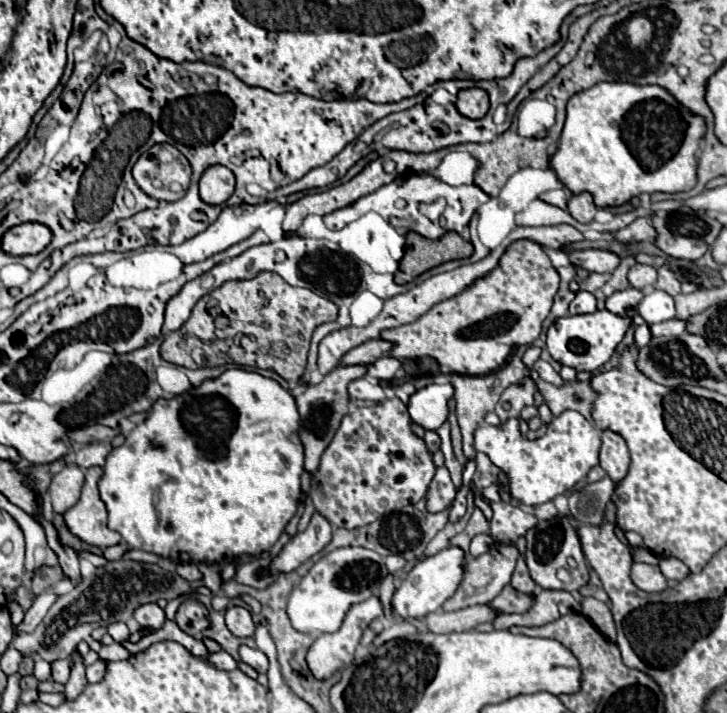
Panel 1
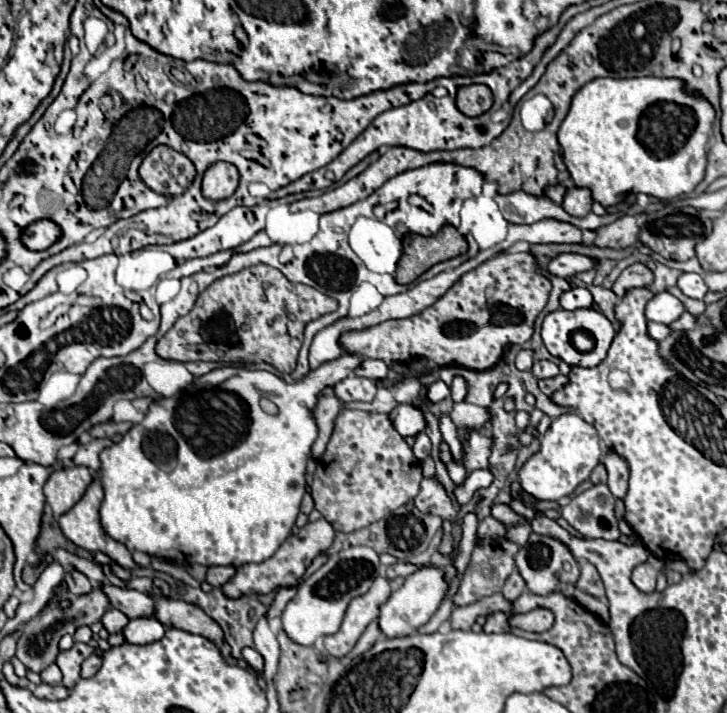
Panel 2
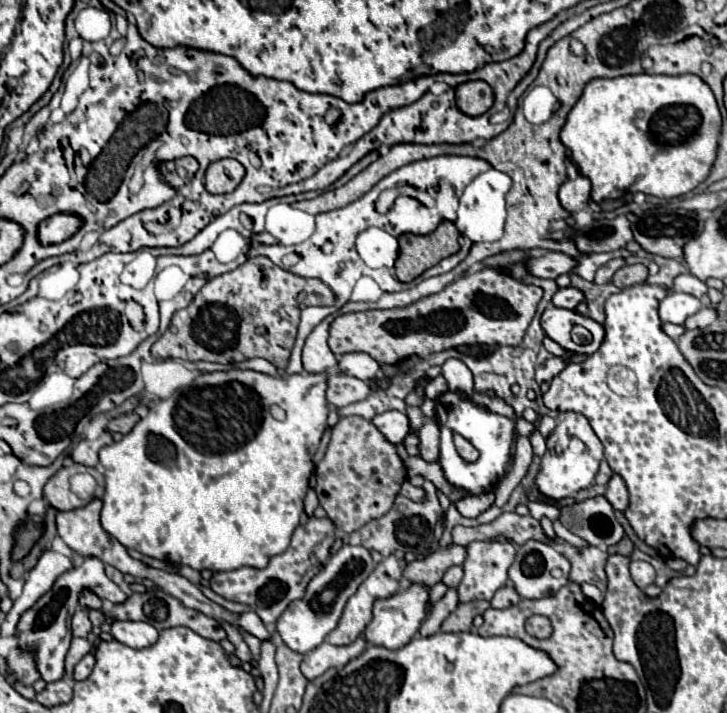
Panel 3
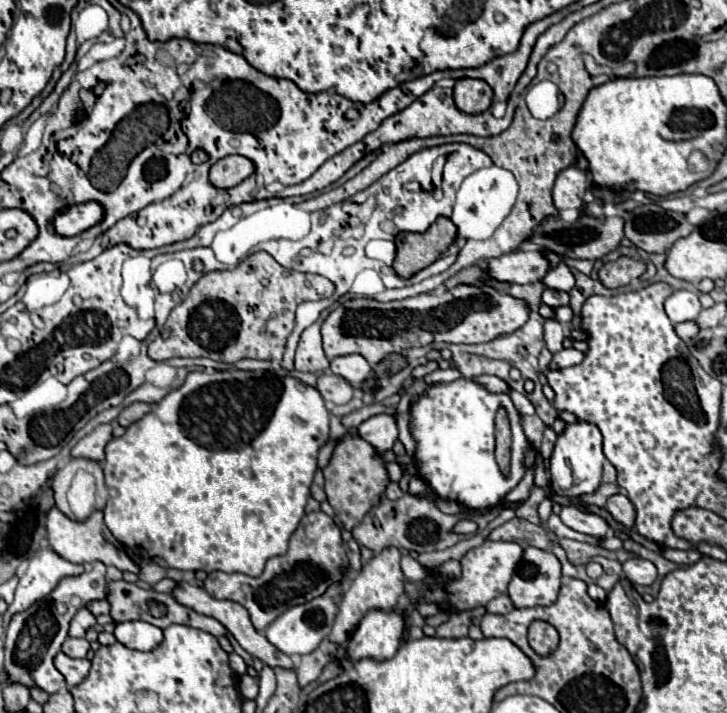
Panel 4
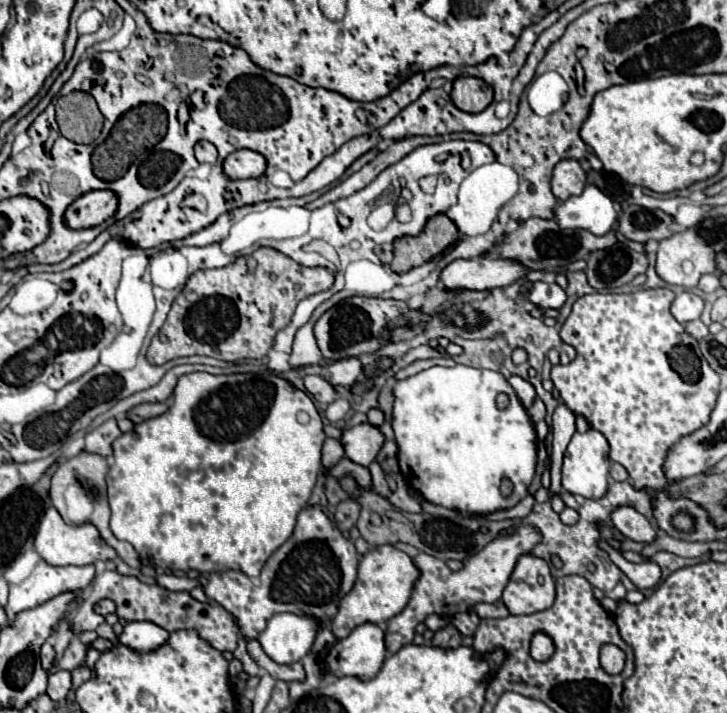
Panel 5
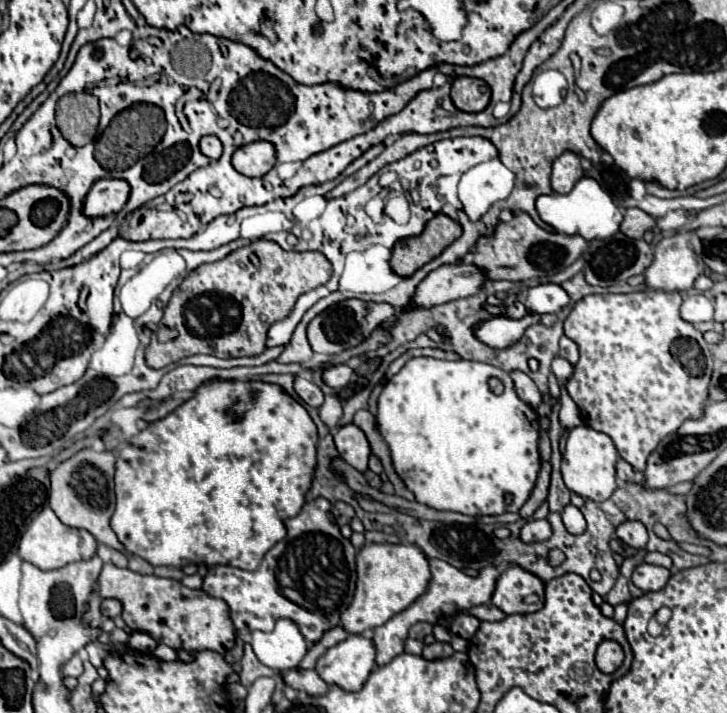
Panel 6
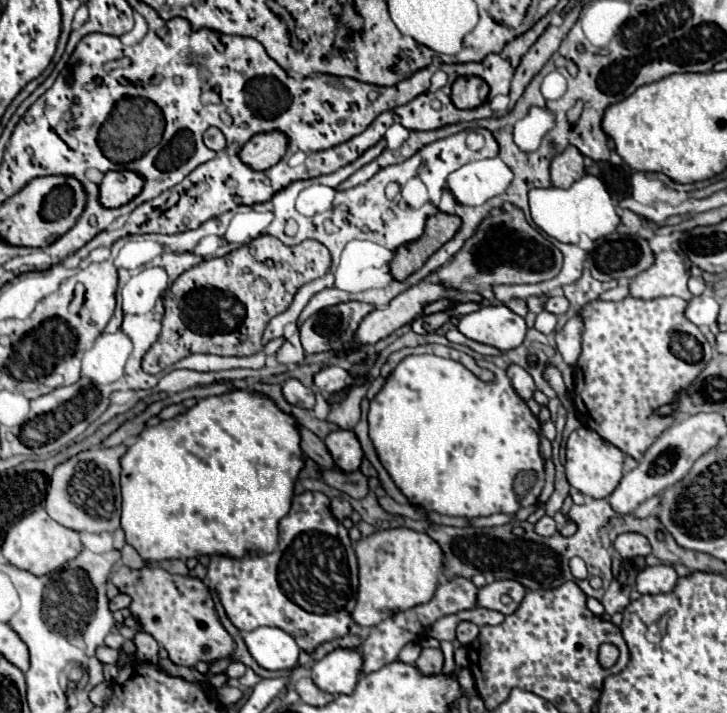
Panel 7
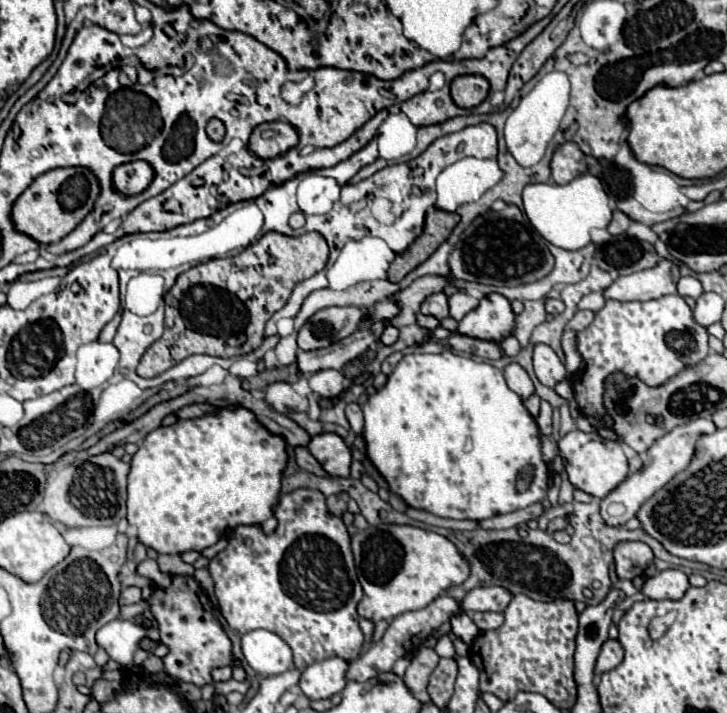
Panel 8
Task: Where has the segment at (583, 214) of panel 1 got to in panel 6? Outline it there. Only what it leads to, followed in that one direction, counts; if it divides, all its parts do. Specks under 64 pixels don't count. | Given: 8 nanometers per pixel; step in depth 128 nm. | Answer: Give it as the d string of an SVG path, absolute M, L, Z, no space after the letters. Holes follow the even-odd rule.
M564 152L556 158L550 176L552 190L558 194L568 194L578 180L584 178L584 170L580 166L580 156L574 152Z

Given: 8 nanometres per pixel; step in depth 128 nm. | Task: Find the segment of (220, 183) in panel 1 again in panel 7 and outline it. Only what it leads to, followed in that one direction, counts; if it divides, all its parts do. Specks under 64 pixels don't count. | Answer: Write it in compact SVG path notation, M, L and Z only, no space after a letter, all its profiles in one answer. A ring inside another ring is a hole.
M262 132L252 136L240 150L242 162L252 170L268 170L278 164L286 152L288 138L282 132Z

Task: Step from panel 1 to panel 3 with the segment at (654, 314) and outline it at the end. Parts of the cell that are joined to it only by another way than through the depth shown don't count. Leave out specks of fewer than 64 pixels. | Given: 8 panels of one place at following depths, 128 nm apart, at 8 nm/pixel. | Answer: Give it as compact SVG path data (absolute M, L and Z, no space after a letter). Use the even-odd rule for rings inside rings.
M672 292L668 294L658 308L660 320L662 322L672 322L672 324L682 324L688 316L692 316L694 312L698 312L702 308L702 302L696 296L690 294L678 294Z

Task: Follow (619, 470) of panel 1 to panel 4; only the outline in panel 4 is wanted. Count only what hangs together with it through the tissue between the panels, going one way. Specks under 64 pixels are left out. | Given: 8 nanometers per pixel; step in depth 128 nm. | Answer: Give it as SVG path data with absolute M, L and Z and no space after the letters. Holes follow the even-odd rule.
M614 494L608 498L606 508L610 510L610 514L624 526L632 526L634 524L634 506L628 500L628 496L624 494Z

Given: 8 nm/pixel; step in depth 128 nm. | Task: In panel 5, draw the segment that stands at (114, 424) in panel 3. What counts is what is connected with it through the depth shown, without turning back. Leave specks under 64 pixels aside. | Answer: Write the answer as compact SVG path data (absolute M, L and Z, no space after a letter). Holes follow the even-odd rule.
M160 402L160 404L138 404L128 412L128 420L132 420L134 424L140 424L148 418L160 416L166 408L168 408L168 404L164 404L164 402Z

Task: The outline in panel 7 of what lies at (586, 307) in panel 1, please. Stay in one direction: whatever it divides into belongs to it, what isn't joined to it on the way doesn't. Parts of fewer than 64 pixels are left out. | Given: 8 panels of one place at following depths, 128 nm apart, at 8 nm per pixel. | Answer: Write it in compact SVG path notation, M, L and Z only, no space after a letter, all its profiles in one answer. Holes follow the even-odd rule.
M550 296L546 302L544 302L544 310L546 312L552 312L552 314L564 314L568 310L568 302L564 296Z

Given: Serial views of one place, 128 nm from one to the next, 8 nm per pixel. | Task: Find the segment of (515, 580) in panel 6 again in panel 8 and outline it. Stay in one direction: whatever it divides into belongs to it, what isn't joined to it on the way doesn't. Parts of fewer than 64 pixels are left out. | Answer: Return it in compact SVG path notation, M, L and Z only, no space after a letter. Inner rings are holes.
M480 586L462 598L462 608L464 612L504 612L510 598L512 594L504 586Z

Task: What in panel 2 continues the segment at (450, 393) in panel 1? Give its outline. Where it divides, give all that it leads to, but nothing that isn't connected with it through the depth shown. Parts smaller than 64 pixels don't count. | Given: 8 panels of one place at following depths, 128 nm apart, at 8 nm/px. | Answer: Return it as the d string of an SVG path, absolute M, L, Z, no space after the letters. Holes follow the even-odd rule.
M442 380L434 382L434 384L428 388L428 392L426 392L426 398L428 398L432 404L436 404L436 402L444 400L446 396L450 396L450 388L448 388ZM400 404L390 412L390 418L394 422L394 428L404 436L416 436L426 428L424 420L424 408L416 404Z

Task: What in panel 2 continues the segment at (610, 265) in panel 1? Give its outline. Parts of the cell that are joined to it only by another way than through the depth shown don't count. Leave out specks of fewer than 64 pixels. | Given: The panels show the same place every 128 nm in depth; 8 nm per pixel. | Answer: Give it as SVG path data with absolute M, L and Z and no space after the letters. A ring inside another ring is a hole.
M560 254L548 264L548 270L562 278L570 278L578 272L586 272L592 268L596 268L596 260L584 254Z

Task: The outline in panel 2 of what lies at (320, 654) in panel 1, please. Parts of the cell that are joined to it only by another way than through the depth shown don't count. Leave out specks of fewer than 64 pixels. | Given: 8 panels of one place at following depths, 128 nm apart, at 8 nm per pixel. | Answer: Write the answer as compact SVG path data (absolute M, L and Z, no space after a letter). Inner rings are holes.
M376 578L372 588L364 596L358 596L350 602L340 630L336 634L330 634L324 638L326 652L334 658L344 658L354 648L354 644L358 642L358 638L362 636L366 626L370 622L378 620L378 610L390 594L392 594L392 588L390 588L388 580Z

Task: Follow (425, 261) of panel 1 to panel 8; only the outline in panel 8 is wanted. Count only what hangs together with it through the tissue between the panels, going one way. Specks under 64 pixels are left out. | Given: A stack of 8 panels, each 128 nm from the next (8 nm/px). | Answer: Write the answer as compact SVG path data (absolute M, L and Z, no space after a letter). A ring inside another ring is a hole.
M432 208L426 212L424 232L406 248L406 252L396 254L394 262L388 270L390 282L400 282L408 272L412 272L418 264L422 264L454 230L454 226L460 222L458 214L444 212L438 208Z

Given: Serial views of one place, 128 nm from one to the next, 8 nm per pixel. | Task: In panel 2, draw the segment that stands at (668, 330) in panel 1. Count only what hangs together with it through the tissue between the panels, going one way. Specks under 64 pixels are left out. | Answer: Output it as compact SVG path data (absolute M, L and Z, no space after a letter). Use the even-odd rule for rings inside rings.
M684 312L678 320L674 320L674 322L670 324L672 330L692 330L694 326L696 326L696 318L694 318L692 314L688 314L688 312Z

